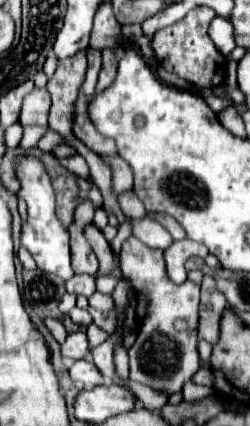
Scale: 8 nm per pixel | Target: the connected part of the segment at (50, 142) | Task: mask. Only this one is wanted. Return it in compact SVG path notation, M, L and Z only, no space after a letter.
M48 129L46 135L38 141L38 149L44 151L44 153L50 153L58 143L64 143L64 139L60 139L60 135L56 135L56 133L52 133L52 131Z

